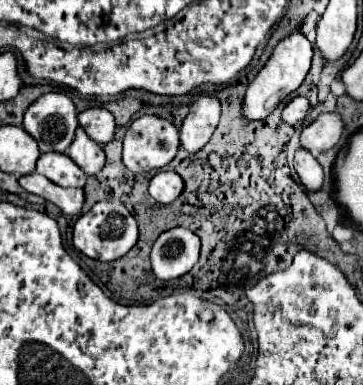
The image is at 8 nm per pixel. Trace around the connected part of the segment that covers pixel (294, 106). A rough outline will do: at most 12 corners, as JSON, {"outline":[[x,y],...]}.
{"outline":[[295,96],[283,108],[287,124],[301,122],[309,112],[309,100]]}

